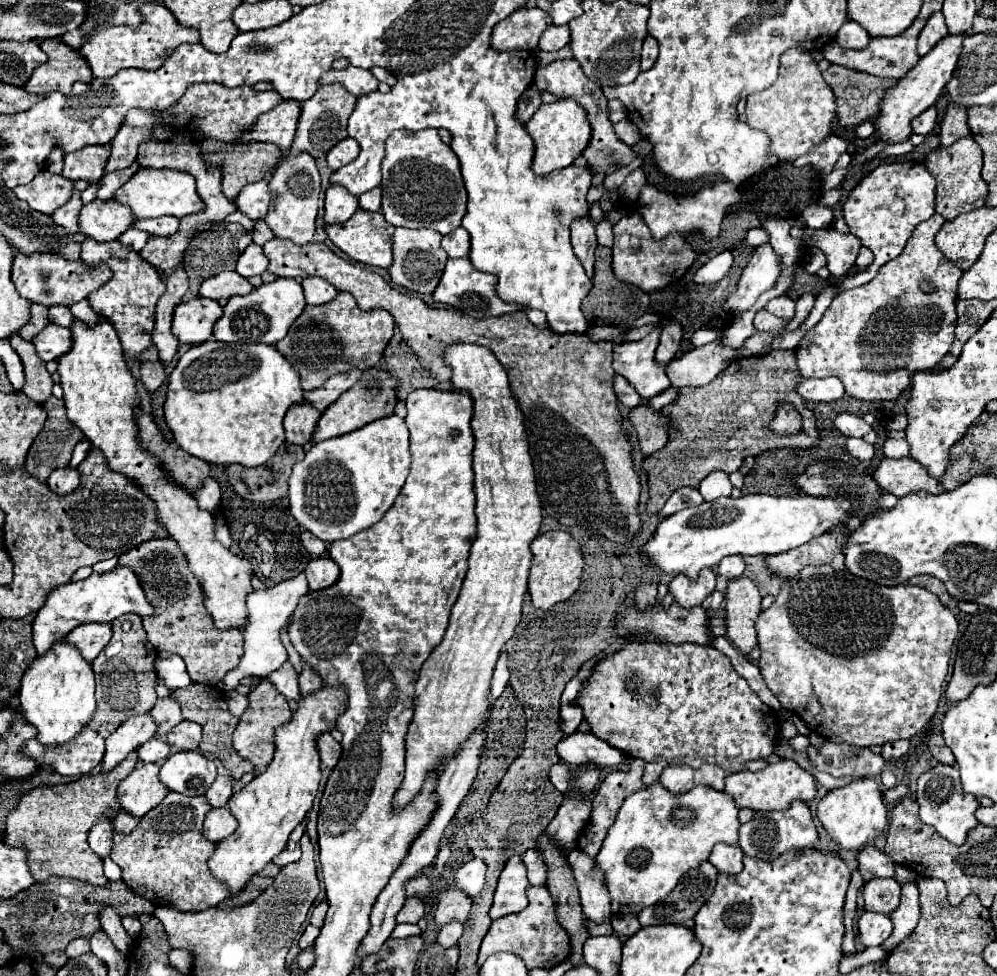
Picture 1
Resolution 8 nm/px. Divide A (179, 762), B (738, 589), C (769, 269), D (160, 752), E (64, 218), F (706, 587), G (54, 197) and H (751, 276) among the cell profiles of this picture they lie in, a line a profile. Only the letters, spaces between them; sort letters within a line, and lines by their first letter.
A
B
C H
D
E
F
G

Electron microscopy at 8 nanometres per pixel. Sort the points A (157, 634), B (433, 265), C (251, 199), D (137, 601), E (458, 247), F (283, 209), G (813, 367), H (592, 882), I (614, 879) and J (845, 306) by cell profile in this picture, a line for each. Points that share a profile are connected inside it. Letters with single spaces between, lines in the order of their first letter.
A
B
C
D
E
F
G J
H
I

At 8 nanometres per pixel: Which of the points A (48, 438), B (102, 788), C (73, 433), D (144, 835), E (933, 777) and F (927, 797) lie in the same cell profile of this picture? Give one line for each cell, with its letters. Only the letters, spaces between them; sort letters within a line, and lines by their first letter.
A C
B
D
E F

